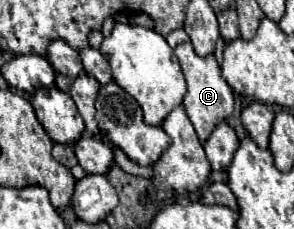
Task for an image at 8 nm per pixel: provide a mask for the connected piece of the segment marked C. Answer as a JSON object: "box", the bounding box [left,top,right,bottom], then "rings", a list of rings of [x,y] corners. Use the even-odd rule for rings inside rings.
{"box":[174,42,234,142],"rings":[[[182,42],[174,48],[174,54],[178,56],[178,62],[182,66],[182,72],[186,76],[188,82],[188,92],[184,96],[184,108],[186,114],[200,138],[200,142],[204,142],[208,138],[208,134],[214,130],[214,126],[222,120],[226,120],[232,110],[234,110],[234,92],[232,88],[224,82],[224,78],[220,76],[220,66],[214,58],[214,54],[208,56],[198,56],[194,52],[194,46],[190,42]]]}

